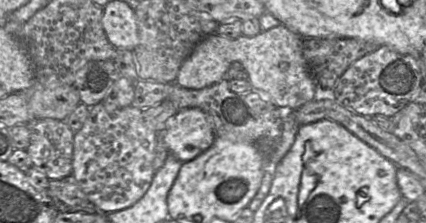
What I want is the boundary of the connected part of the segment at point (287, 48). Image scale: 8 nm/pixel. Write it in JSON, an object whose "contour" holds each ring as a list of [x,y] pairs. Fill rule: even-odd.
{"contour":[[[280,24],[266,31],[261,31],[254,37],[240,35],[236,39],[228,39],[217,33],[204,37],[183,62],[175,84],[187,89],[202,89],[209,87],[225,77],[225,73],[233,62],[240,62],[247,73],[253,90],[265,96],[272,104],[282,111],[295,111],[297,108],[315,100],[318,94],[318,84],[315,81],[303,54],[303,38],[297,33]]]}

